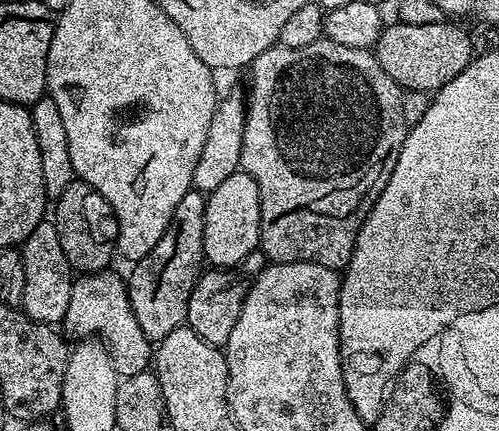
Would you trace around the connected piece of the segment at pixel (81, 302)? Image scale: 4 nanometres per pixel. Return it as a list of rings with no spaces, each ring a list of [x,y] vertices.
[[[113,270],[81,274],[74,279],[71,302],[67,302],[67,314],[63,321],[66,337],[80,342],[86,338],[96,338],[104,344],[111,366],[115,366],[118,377],[130,376],[146,371],[155,356],[155,348],[143,334],[135,310],[131,310],[129,289],[126,281],[121,280]]]

